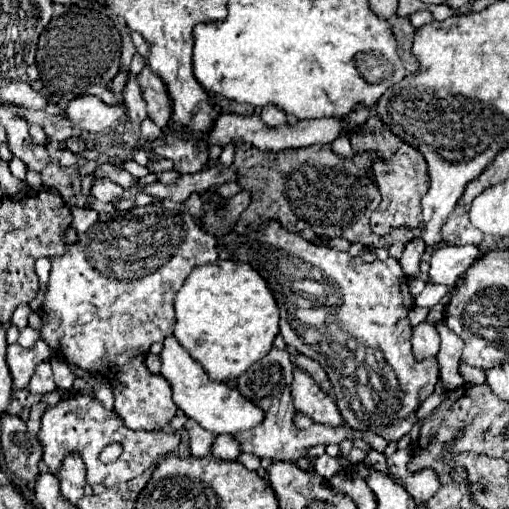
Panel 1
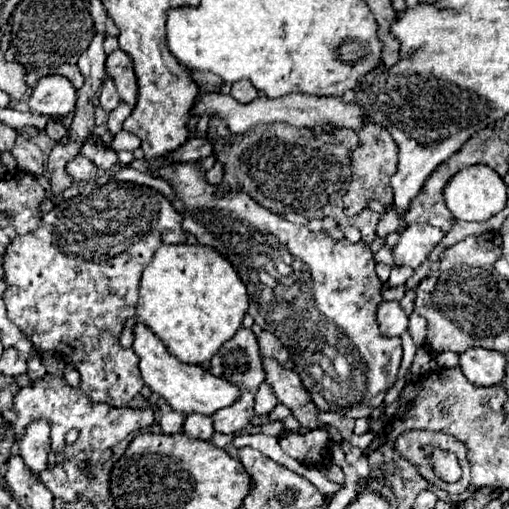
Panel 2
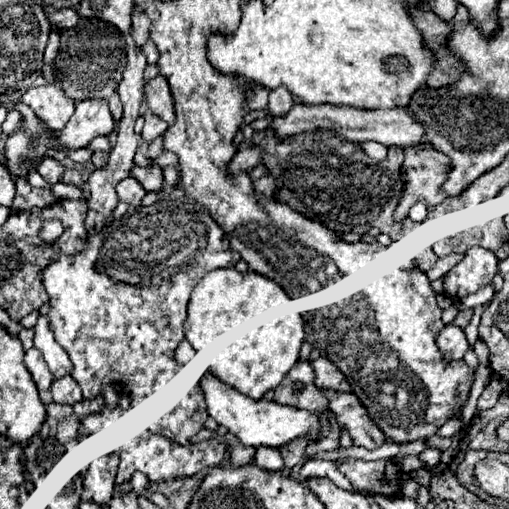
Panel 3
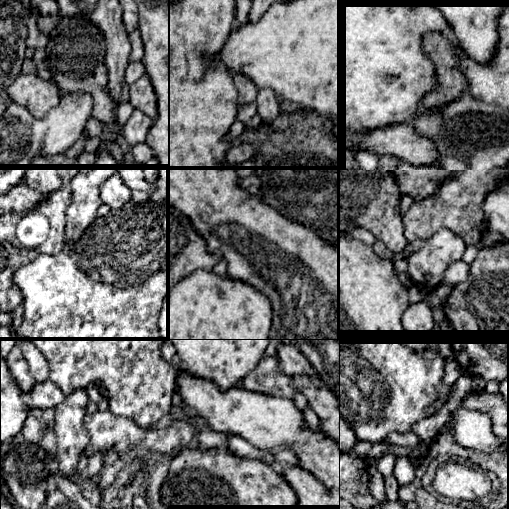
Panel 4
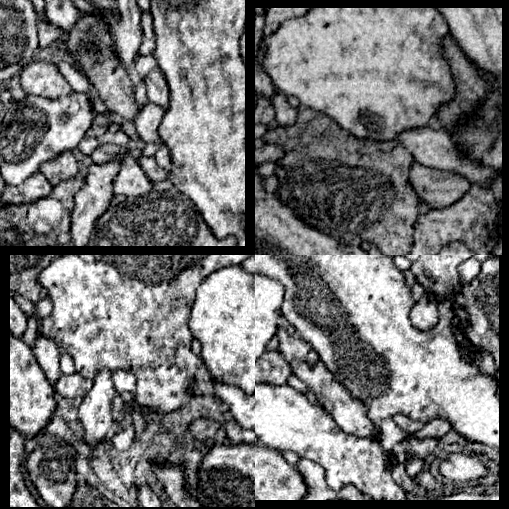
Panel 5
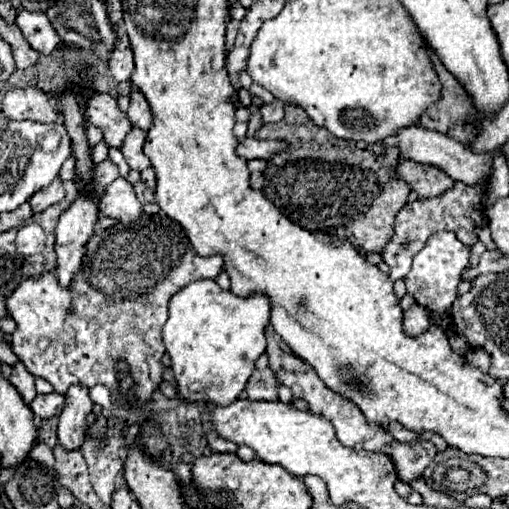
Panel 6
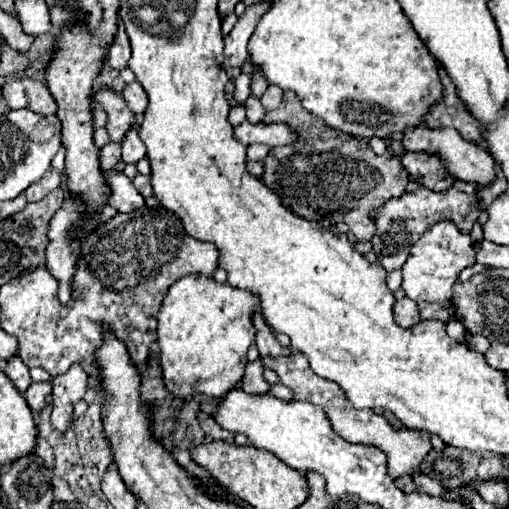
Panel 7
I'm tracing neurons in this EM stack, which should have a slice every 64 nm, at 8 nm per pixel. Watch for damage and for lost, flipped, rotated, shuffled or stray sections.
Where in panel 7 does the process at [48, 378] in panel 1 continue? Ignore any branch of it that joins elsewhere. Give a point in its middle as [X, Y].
[38, 396]

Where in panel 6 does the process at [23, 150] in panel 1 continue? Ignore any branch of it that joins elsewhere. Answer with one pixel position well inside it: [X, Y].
[55, 193]

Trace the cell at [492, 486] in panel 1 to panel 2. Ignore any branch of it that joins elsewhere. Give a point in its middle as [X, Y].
[408, 446]

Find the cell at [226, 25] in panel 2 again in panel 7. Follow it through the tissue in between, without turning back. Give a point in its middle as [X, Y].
[340, 41]

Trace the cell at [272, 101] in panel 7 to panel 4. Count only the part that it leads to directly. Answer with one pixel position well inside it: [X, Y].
[268, 107]

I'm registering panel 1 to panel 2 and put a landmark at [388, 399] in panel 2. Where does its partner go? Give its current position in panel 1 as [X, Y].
[421, 417]

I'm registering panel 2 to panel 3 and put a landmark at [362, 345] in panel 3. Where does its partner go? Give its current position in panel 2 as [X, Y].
[301, 317]

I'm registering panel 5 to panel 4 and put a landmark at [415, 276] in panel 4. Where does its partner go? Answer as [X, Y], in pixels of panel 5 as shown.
[422, 274]

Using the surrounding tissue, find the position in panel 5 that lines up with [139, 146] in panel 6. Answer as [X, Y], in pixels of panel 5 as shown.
[155, 126]

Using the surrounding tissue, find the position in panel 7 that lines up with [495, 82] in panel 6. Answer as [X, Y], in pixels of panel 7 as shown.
[492, 74]

